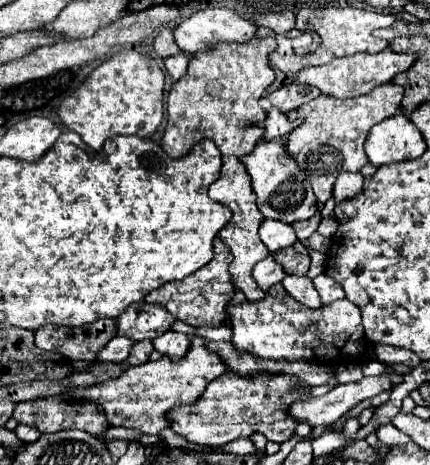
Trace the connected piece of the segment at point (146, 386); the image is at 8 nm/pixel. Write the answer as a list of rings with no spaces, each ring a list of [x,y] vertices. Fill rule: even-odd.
[[[194,337],[188,353],[180,361],[170,361],[162,357],[160,361],[148,361],[138,367],[126,367],[118,379],[100,383],[86,389],[70,389],[68,393],[78,399],[86,399],[94,405],[104,407],[106,417],[112,427],[128,427],[142,433],[158,435],[158,431],[170,427],[166,413],[180,405],[192,405],[204,393],[206,385],[228,371],[226,363],[208,349],[204,337]]]

